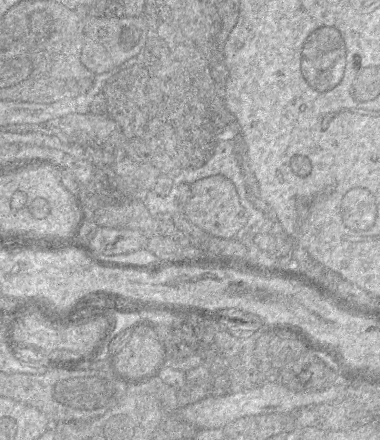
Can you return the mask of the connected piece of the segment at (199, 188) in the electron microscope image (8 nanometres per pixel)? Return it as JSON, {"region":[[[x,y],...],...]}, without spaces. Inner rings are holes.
{"region":[[[213,175],[191,184],[191,196],[184,207],[189,221],[209,236],[224,239],[239,237],[248,221],[248,213],[240,203],[234,184],[222,175]]]}

